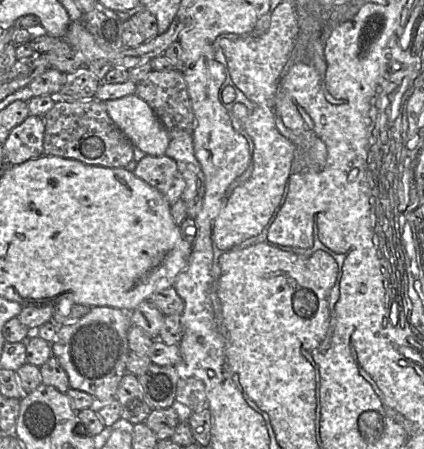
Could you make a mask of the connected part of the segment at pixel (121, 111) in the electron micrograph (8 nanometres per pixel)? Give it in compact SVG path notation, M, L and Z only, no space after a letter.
M136 94L105 102L110 118L132 145L150 156L162 156L170 136L151 107Z

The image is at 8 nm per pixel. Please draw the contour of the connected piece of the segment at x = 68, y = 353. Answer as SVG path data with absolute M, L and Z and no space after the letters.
M91 307L79 320L60 325L51 342L52 355L66 371L70 387L92 395L97 404L115 399L120 381L127 373L128 331L132 326L129 313L115 307Z

